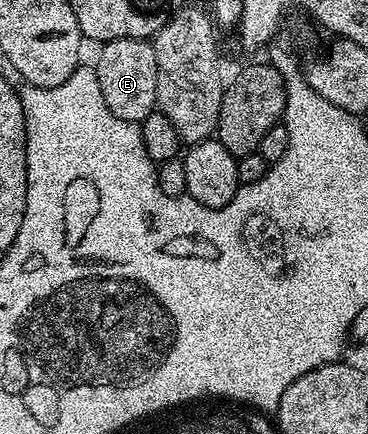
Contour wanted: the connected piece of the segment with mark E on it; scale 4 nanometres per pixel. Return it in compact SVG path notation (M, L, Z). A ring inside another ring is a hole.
M115 38L99 47L94 69L102 98L110 112L120 120L139 124L156 108L157 56L155 45L142 38Z

